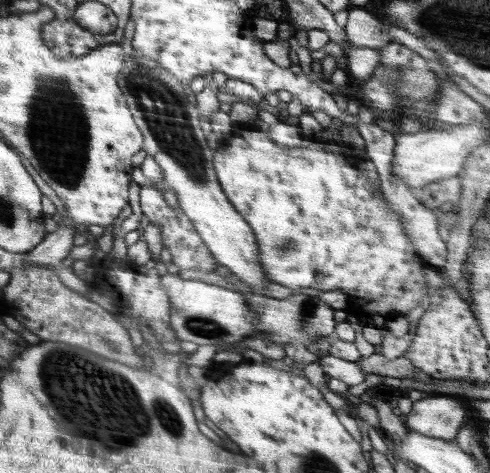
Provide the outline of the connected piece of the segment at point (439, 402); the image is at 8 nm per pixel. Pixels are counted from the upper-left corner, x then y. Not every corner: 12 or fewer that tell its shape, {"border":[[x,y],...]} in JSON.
{"border":[[456,396],[416,401],[403,418],[410,431],[452,440],[466,406]]}

